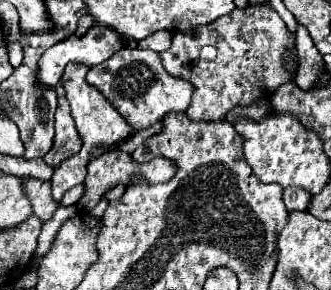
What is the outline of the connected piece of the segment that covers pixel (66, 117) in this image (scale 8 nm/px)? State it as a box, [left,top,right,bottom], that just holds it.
[44,84,82,166]

